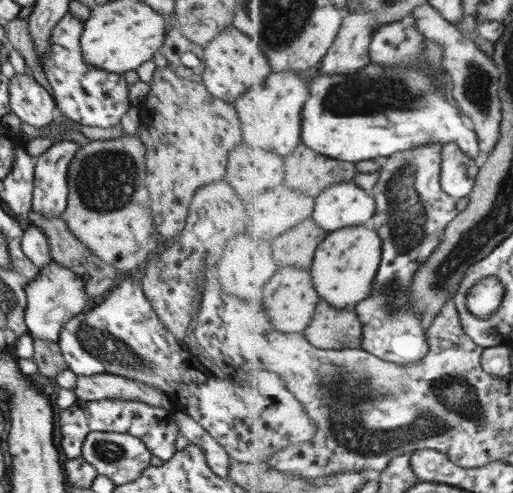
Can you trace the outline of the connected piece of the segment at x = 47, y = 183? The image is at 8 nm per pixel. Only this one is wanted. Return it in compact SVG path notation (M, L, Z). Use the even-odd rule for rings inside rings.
M75 141L54 142L38 158L34 159L32 212L38 212L42 218L60 216L67 201L67 167L78 147L80 144Z

